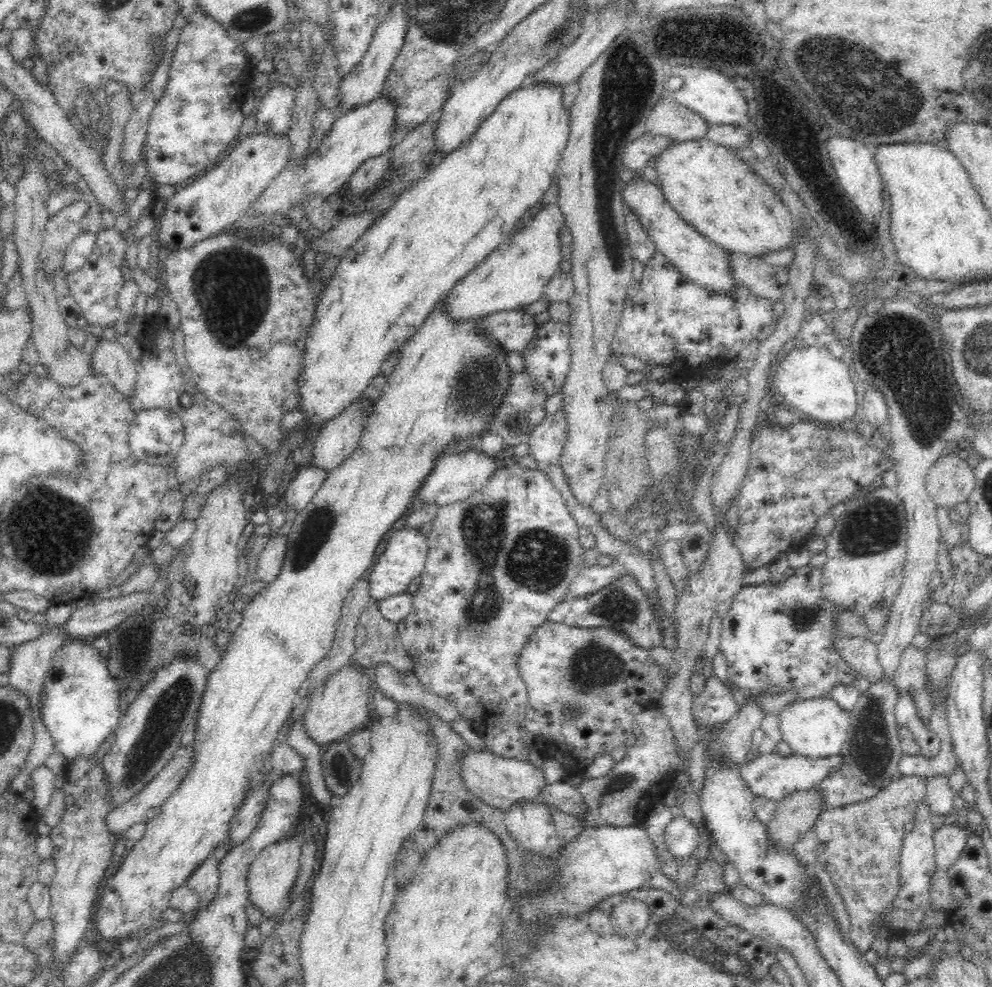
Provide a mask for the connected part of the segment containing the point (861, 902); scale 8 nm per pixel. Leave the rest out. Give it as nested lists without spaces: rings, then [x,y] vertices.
[[[916,774],[891,779],[888,785],[870,798],[840,808],[823,809],[812,826],[818,844],[815,859],[830,877],[842,897],[854,946],[865,954],[871,948],[874,924],[893,902],[899,886],[899,858],[905,835],[903,826],[914,818],[918,803],[925,796],[925,779]]]

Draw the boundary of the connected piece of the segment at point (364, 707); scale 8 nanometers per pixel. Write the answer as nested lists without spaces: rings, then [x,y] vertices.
[[[344,665],[335,670],[325,683],[315,686],[309,696],[307,709],[303,712],[303,723],[310,738],[322,748],[346,738],[359,728],[366,727],[373,716],[372,692],[375,689],[371,672],[356,665]]]

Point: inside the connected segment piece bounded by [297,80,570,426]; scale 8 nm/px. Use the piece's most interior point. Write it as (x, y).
(385, 285)

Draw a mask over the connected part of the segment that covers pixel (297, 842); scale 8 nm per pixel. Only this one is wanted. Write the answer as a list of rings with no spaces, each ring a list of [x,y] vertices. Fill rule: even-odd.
[[[292,835],[265,846],[250,864],[246,884],[248,887],[249,902],[262,912],[264,916],[278,919],[288,908],[290,887],[298,876],[298,862],[302,854],[302,842],[297,835]]]

